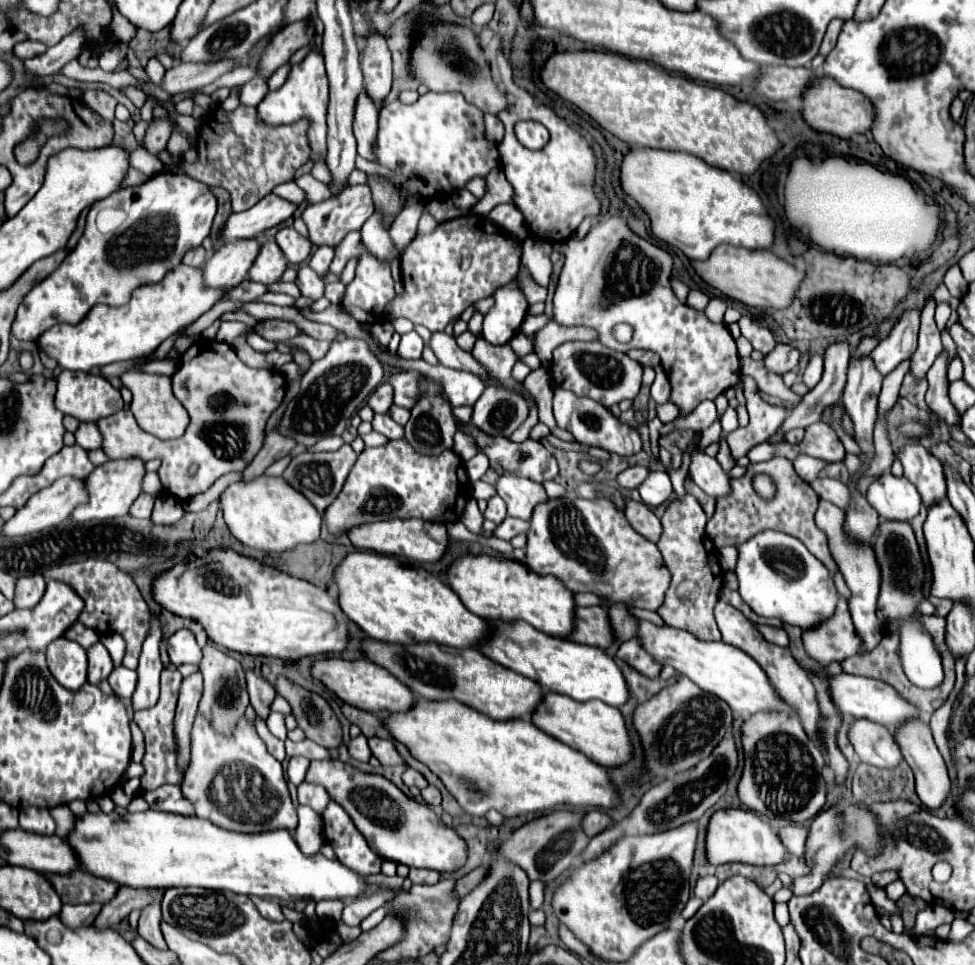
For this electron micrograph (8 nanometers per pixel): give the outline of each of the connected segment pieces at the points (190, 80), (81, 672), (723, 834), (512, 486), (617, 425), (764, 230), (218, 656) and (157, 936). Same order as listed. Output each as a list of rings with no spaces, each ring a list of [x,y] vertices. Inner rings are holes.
[[[179,63],[171,69],[167,69],[161,89],[167,91],[169,95],[183,93],[183,91],[193,91],[203,85],[213,83],[217,77],[223,73],[233,71],[233,63],[213,63],[213,67],[201,67],[201,63]]]
[[[65,637],[49,643],[47,665],[53,677],[69,691],[77,691],[87,681],[87,653],[79,643]]]
[[[723,809],[711,817],[707,829],[707,857],[713,865],[723,865],[731,861],[749,863],[749,865],[779,865],[789,853],[781,843],[777,829],[773,829],[767,821],[763,821],[757,813],[749,809]]]
[[[511,473],[499,475],[495,489],[497,489],[497,495],[501,495],[505,499],[507,513],[511,517],[519,517],[525,521],[531,519],[533,507],[547,497],[541,483],[535,483],[527,477],[519,477],[519,475],[511,475]]]
[[[555,387],[553,389],[553,413],[555,413],[557,425],[561,429],[573,431],[575,439],[583,445],[601,447],[601,449],[607,449],[609,453],[617,453],[617,455],[625,455],[625,457],[635,455],[643,449],[639,431],[627,423],[621,423],[607,407],[603,407],[601,403],[595,403],[593,399],[579,397],[579,395],[573,395],[573,391]]]
[[[631,149],[621,165],[621,185],[651,217],[651,231],[665,243],[681,249],[689,259],[705,261],[721,243],[745,249],[771,249],[775,243],[775,221],[769,217],[761,197],[733,173],[711,167],[695,155],[663,149]]]
[[[207,643],[203,647],[203,661],[199,663],[199,669],[201,669],[203,681],[205,681],[199,711],[207,719],[211,719],[211,723],[219,731],[231,731],[233,723],[245,713],[245,709],[249,705],[249,695],[247,695],[247,687],[245,687],[245,671],[243,671],[241,663],[237,659],[233,659],[227,651]]]
[[[155,901],[155,903],[149,903],[143,911],[141,911],[141,917],[139,917],[139,925],[137,925],[137,933],[141,937],[145,937],[153,947],[157,949],[165,949],[167,943],[163,939],[163,933],[161,933],[161,903]]]

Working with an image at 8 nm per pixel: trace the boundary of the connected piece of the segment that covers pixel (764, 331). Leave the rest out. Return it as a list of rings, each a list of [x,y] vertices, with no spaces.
[[[741,317],[741,319],[739,319],[739,327],[741,327],[743,337],[751,341],[753,349],[761,351],[763,355],[767,355],[769,351],[773,351],[773,347],[775,347],[775,337],[773,337],[773,333],[771,333],[767,327],[757,325],[757,323],[751,321],[749,317]]]

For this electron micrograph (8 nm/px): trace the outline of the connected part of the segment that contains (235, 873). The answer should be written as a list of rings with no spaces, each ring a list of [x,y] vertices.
[[[143,811],[143,813],[127,813],[125,817],[113,813],[87,813],[85,817],[77,817],[75,829],[69,835],[73,847],[77,847],[77,855],[85,859],[85,867],[89,873],[101,875],[105,879],[117,879],[117,883],[133,887],[133,889],[169,889],[169,887],[205,887],[215,891],[233,891],[239,895],[257,895],[257,897],[273,897],[279,901],[325,901],[325,899],[357,899],[367,891],[365,877],[357,871],[345,867],[337,859],[327,859],[321,853],[305,855],[295,843],[291,831],[273,829],[261,833],[239,833],[217,827],[215,823],[201,817],[185,817],[177,813],[161,813],[161,811]]]

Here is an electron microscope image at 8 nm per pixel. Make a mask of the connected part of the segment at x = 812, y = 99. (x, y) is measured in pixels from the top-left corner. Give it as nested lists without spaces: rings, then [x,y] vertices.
[[[821,77],[821,83],[817,83],[817,87],[809,87],[809,91],[805,93],[803,117],[817,131],[827,131],[841,139],[851,139],[853,135],[863,135],[873,129],[875,107],[859,91],[841,87],[839,83],[835,83],[829,77]]]

